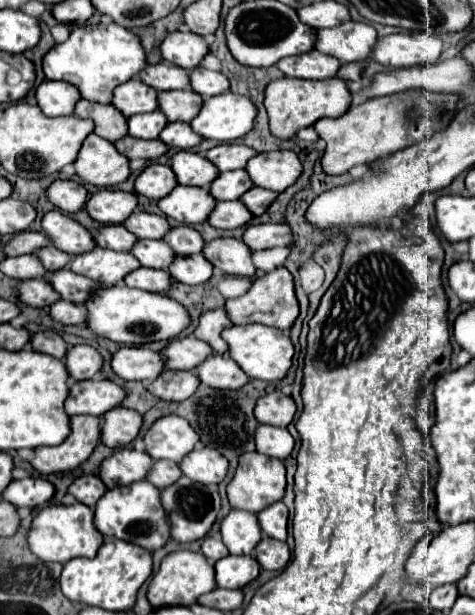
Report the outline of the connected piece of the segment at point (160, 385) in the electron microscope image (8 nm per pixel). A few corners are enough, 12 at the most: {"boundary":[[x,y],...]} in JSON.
{"boundary":[[192,372],[160,374],[148,390],[162,400],[182,402],[198,390]]}

